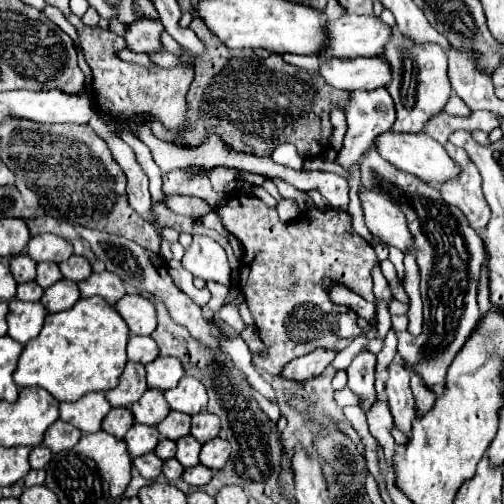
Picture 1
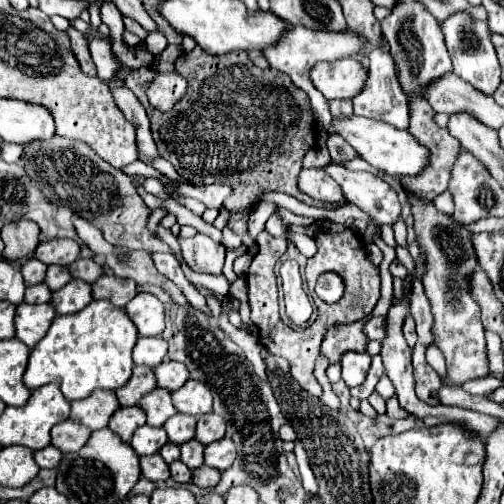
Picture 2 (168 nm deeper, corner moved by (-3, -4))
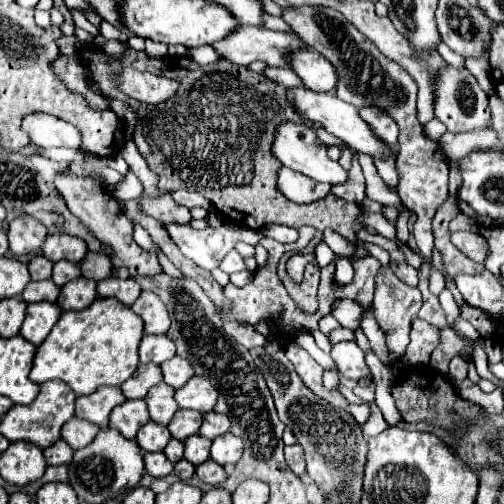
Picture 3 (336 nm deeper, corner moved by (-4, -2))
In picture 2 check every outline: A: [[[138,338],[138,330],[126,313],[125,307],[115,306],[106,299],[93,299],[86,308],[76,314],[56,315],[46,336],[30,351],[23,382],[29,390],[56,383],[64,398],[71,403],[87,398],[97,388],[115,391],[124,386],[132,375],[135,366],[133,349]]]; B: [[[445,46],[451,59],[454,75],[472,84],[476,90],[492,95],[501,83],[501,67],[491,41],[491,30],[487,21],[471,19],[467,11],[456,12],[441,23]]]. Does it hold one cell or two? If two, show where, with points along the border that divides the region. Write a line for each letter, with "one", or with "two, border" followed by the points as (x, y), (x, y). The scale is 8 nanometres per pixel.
A: one
B: one

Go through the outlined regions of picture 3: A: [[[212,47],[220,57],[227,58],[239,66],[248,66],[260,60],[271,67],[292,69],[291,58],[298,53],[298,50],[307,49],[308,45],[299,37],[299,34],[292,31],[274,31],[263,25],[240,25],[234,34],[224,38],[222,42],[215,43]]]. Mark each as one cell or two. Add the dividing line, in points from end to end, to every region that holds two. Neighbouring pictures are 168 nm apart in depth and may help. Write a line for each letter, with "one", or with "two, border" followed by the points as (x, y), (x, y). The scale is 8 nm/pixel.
A: one

